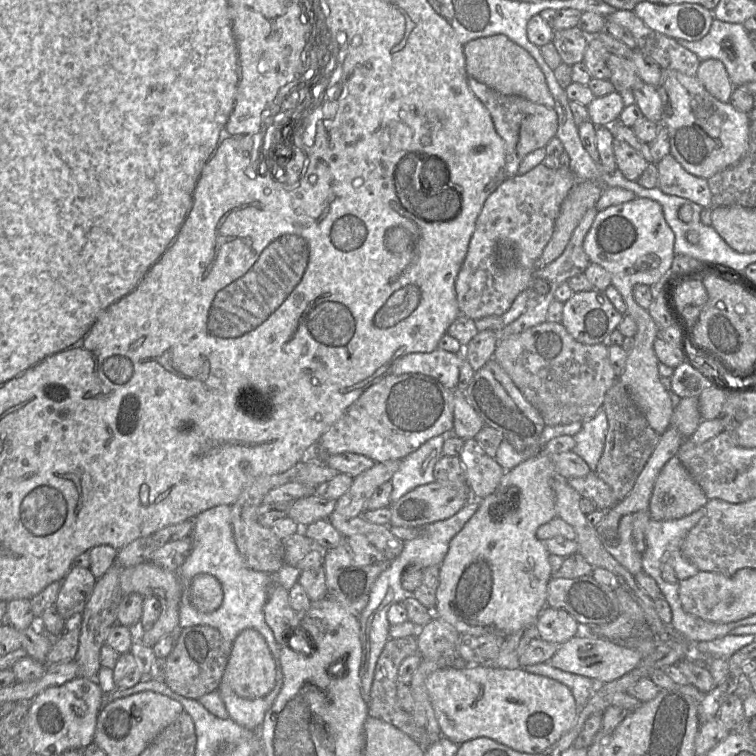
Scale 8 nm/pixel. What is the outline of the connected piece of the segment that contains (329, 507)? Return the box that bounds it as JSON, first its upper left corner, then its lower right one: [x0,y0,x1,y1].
[287,492,337,527]

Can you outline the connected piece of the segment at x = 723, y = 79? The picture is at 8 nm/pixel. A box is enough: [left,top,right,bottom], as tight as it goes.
[695,59,734,103]

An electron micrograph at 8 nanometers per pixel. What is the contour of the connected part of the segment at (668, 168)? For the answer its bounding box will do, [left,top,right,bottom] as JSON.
[656,154,714,208]

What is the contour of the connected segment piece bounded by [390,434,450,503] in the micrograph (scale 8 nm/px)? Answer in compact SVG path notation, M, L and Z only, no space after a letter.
M442 434L429 439L402 460L399 469L390 480L393 485L390 495L391 503L414 488L436 480L434 466L443 456L443 444L448 435L450 434Z

